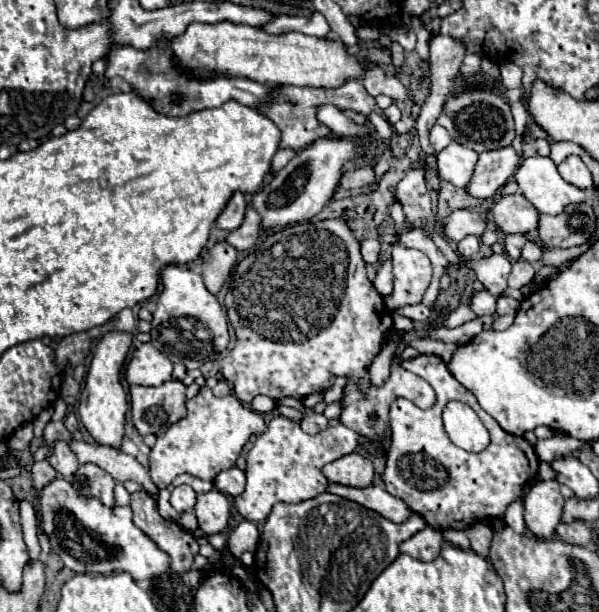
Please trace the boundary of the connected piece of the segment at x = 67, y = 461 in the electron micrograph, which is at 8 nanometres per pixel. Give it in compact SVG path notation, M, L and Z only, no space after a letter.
M57 441L57 443L55 443L53 453L51 453L51 457L49 457L49 463L51 463L51 467L53 467L57 473L61 473L63 477L71 477L71 475L77 471L77 467L79 467L79 461L77 461L75 453L71 451L69 443L65 443L65 441Z

